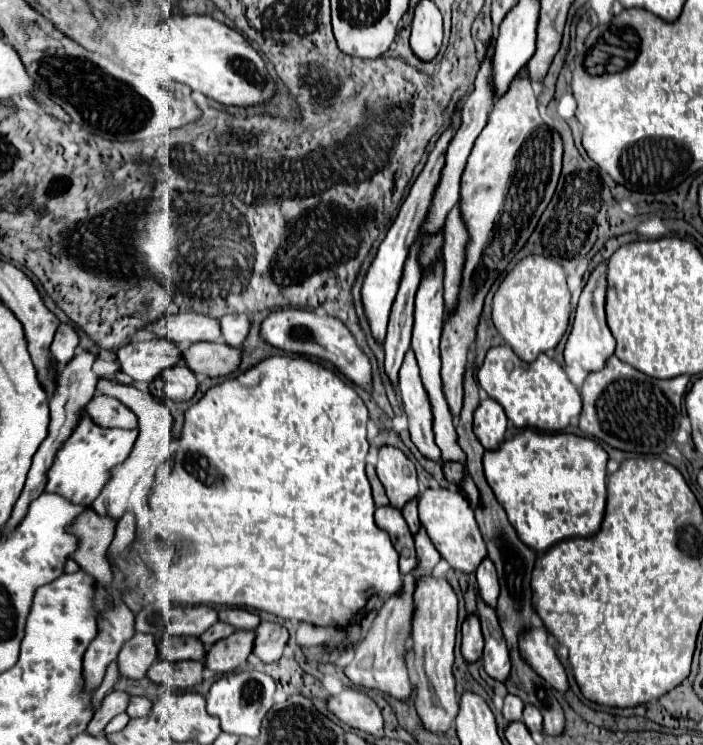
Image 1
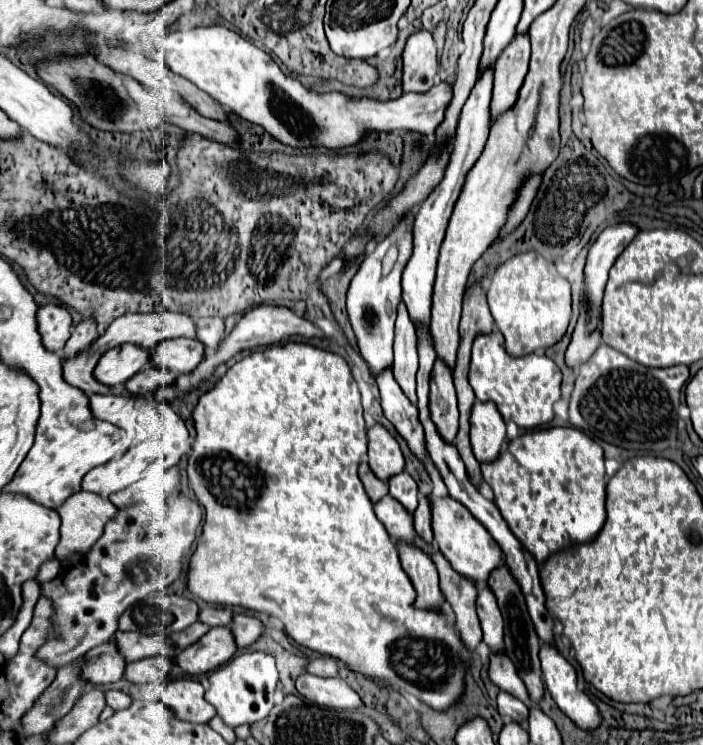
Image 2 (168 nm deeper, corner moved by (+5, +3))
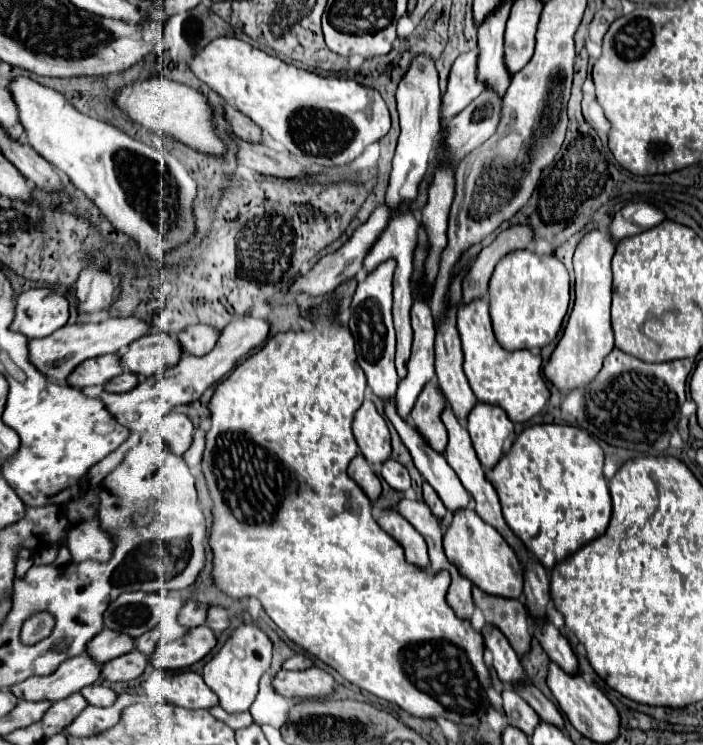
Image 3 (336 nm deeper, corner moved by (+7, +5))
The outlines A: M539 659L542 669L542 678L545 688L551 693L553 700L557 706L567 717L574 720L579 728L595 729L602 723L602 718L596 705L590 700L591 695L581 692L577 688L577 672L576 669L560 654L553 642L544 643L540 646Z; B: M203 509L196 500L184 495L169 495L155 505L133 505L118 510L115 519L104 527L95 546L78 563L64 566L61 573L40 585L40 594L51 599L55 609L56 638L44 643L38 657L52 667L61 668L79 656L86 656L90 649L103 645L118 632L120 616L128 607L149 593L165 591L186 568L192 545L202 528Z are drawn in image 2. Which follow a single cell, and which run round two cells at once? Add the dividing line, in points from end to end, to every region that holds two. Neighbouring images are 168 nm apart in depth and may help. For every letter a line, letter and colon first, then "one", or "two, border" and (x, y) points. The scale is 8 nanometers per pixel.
A: one
B: one

